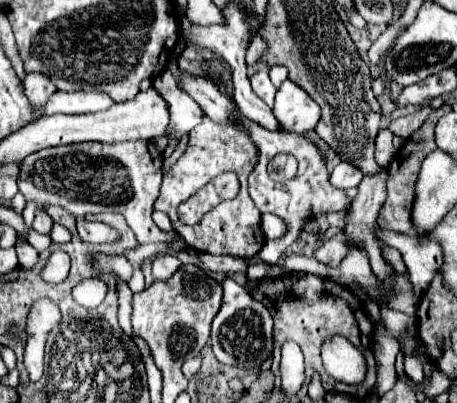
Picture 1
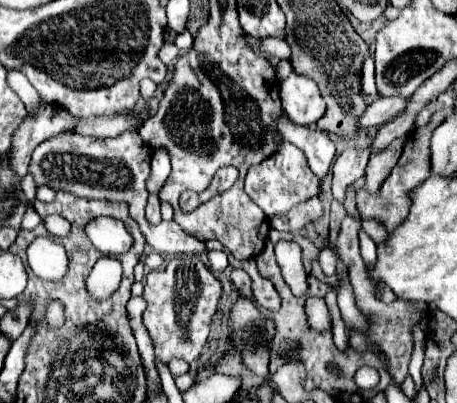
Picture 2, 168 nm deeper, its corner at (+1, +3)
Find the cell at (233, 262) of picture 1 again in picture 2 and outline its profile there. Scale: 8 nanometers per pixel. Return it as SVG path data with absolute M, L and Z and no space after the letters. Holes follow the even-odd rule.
M229 253L228 259L232 267L238 266L238 268L242 268L244 272L248 272L248 276L250 276L252 281L252 290L256 290L256 292L254 292L254 298L256 298L256 302L258 302L262 308L266 308L266 310L278 310L278 308L280 308L280 296L278 296L276 288L272 288L272 282L270 282L270 280L266 280L266 278L262 278L262 276L258 274L254 260L238 262L233 255Z

